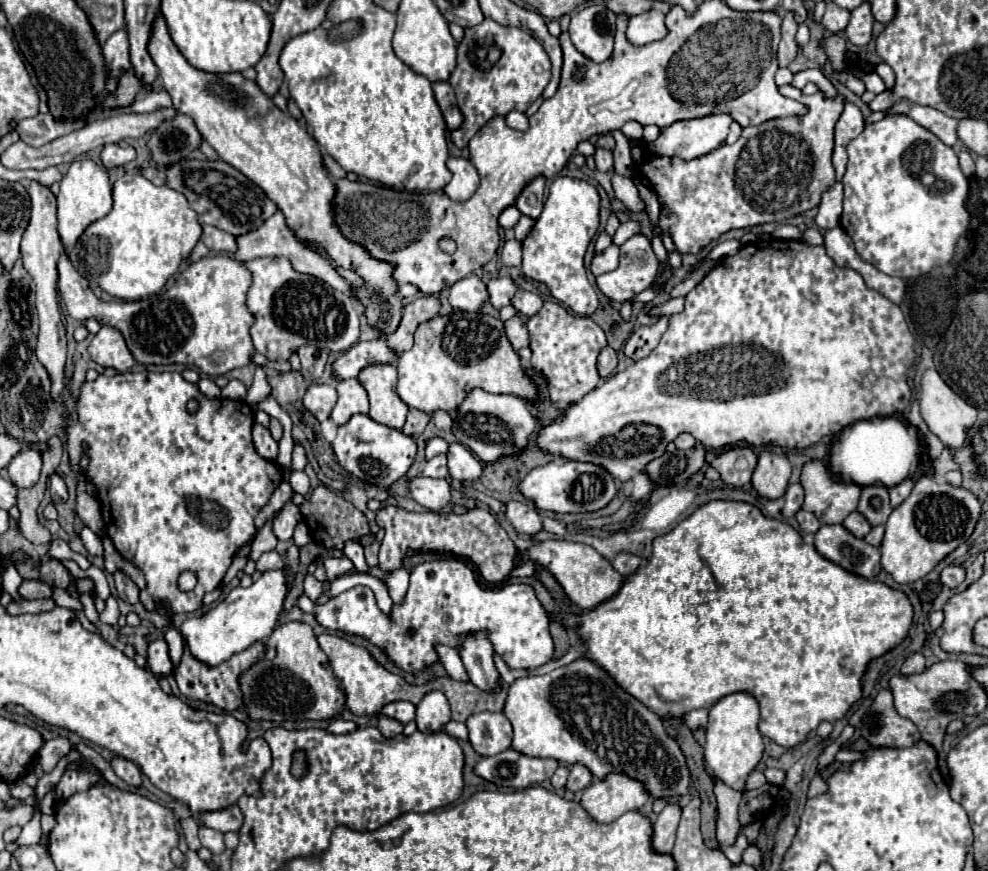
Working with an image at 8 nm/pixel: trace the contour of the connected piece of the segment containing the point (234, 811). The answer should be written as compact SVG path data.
M229 805L227 809L219 809L219 811L211 811L211 813L197 813L197 819L205 827L211 827L221 833L239 831L239 827L243 823L243 815L237 805Z

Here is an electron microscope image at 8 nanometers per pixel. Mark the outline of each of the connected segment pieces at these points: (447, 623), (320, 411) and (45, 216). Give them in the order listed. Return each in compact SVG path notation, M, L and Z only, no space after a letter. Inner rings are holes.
M459 559L419 563L409 573L409 589L403 603L393 605L391 615L385 615L377 607L373 591L363 585L331 597L323 605L301 595L297 605L303 611L313 613L321 627L359 635L375 647L381 647L387 659L403 671L423 671L435 665L439 661L435 651L439 643L459 649L471 631L487 631L493 651L509 669L533 669L545 665L553 657L553 639L549 633L551 617L535 597L533 587L525 583L507 583L499 589L481 587L473 569Z
M333 383L327 385L311 385L303 397L303 407L317 419L325 421L329 419L333 407L337 401L337 391Z
M33 181L29 187L29 195L31 195L31 221L21 241L21 259L23 259L23 267L35 281L35 293L37 293L35 305L39 313L41 331L39 331L35 355L51 375L53 399L59 399L65 387L65 353L67 353L65 327L61 323L61 311L57 299L57 261L59 261L59 253L63 251L63 245L57 233L57 205L53 193Z

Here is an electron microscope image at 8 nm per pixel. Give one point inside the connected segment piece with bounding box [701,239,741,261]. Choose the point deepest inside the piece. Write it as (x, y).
(727, 248)

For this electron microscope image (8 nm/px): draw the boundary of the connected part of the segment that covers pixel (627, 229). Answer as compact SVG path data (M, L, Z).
M627 221L627 223L621 223L619 229L615 231L613 235L613 245L623 245L629 237L637 235L639 233L639 223L637 221Z

